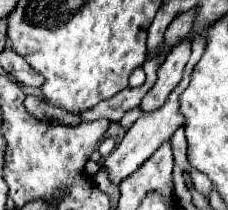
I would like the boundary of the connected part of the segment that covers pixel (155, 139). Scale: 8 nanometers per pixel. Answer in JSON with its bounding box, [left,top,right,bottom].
[103,33,205,185]

